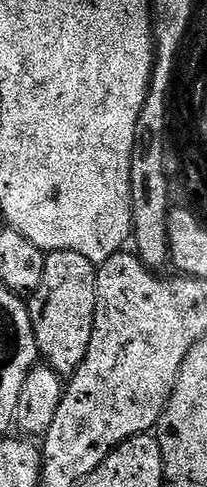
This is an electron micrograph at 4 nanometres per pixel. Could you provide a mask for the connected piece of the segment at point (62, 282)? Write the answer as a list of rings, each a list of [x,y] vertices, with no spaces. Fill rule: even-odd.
[[[50,251],[46,255],[41,290],[45,294],[41,302],[41,318],[39,314],[34,324],[40,357],[58,376],[74,377],[86,363],[94,334],[94,322],[99,317],[98,267],[80,253]]]

